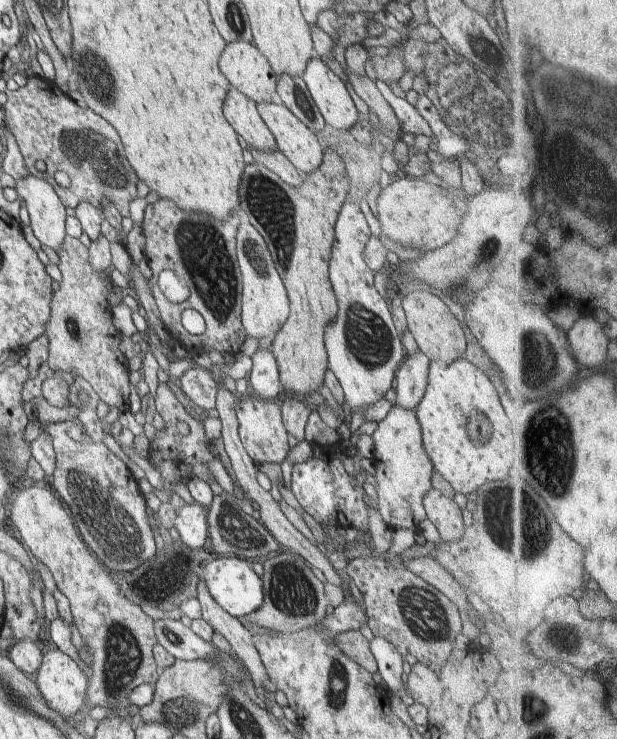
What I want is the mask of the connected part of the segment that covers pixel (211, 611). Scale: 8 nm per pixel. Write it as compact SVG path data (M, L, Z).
M202 579L198 586L198 598L202 608L202 618L208 622L214 631L220 632L230 643L232 650L237 654L246 668L253 684L260 694L275 692L276 685L270 680L265 666L253 643L253 635L240 623L240 621L228 614L208 592L208 588Z

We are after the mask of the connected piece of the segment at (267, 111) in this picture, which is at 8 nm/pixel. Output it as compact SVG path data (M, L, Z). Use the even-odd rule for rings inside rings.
M257 103L262 120L274 135L277 149L297 170L307 175L324 161L323 148L314 131L302 124L288 108L275 103Z

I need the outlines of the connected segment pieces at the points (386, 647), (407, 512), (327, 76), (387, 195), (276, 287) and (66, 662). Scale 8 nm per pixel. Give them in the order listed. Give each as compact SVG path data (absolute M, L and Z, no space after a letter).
M375 636L370 642L370 650L377 662L378 672L382 676L383 686L390 695L402 698L407 693L402 680L402 660L403 656L381 636Z
M394 405L387 416L378 423L378 427L372 434L374 440L374 455L373 459L376 462L376 479L380 480L378 484L378 502L375 504L376 508L380 510L380 514L384 522L392 528L401 528L412 530L419 529L420 522L427 518L423 500L426 493L432 489L432 474L434 466L426 454L423 446L422 426L418 422L416 416L416 409L406 410L401 406Z
M317 55L309 60L302 78L330 131L335 137L346 135L358 120L358 110L346 88L348 83Z
M414 176L393 178L390 184L381 190L377 199L378 222L381 232L402 246L412 246L420 250L441 248L454 240L458 226L462 221L462 212L471 199L454 200L446 190L432 182Z
M250 222L239 224L237 254L243 284L241 320L246 334L256 340L272 338L288 318L289 298L266 241Z
M45 649L36 673L36 686L46 704L62 718L77 722L88 684L82 668L64 652Z

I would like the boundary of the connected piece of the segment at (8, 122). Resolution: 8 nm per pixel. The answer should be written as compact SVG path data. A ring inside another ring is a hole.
M32 76L27 80L24 87L18 90L6 92L6 103L2 106L5 112L5 126L12 132L16 144L20 149L20 154L24 158L29 174L34 174L38 178L44 178L50 182L57 194L62 198L65 207L76 208L79 202L90 202L101 210L102 198L106 198L110 204L116 206L116 210L126 218L130 217L130 203L136 197L137 174L132 170L132 166L126 158L124 148L120 144L121 140L118 132L108 124L99 114L96 114L90 107L82 108L76 104L66 93L63 93L53 81L44 79L42 76ZM42 160L46 164L46 171L38 171L36 162ZM62 170L70 177L71 184L67 189L59 186L54 180L54 174Z

